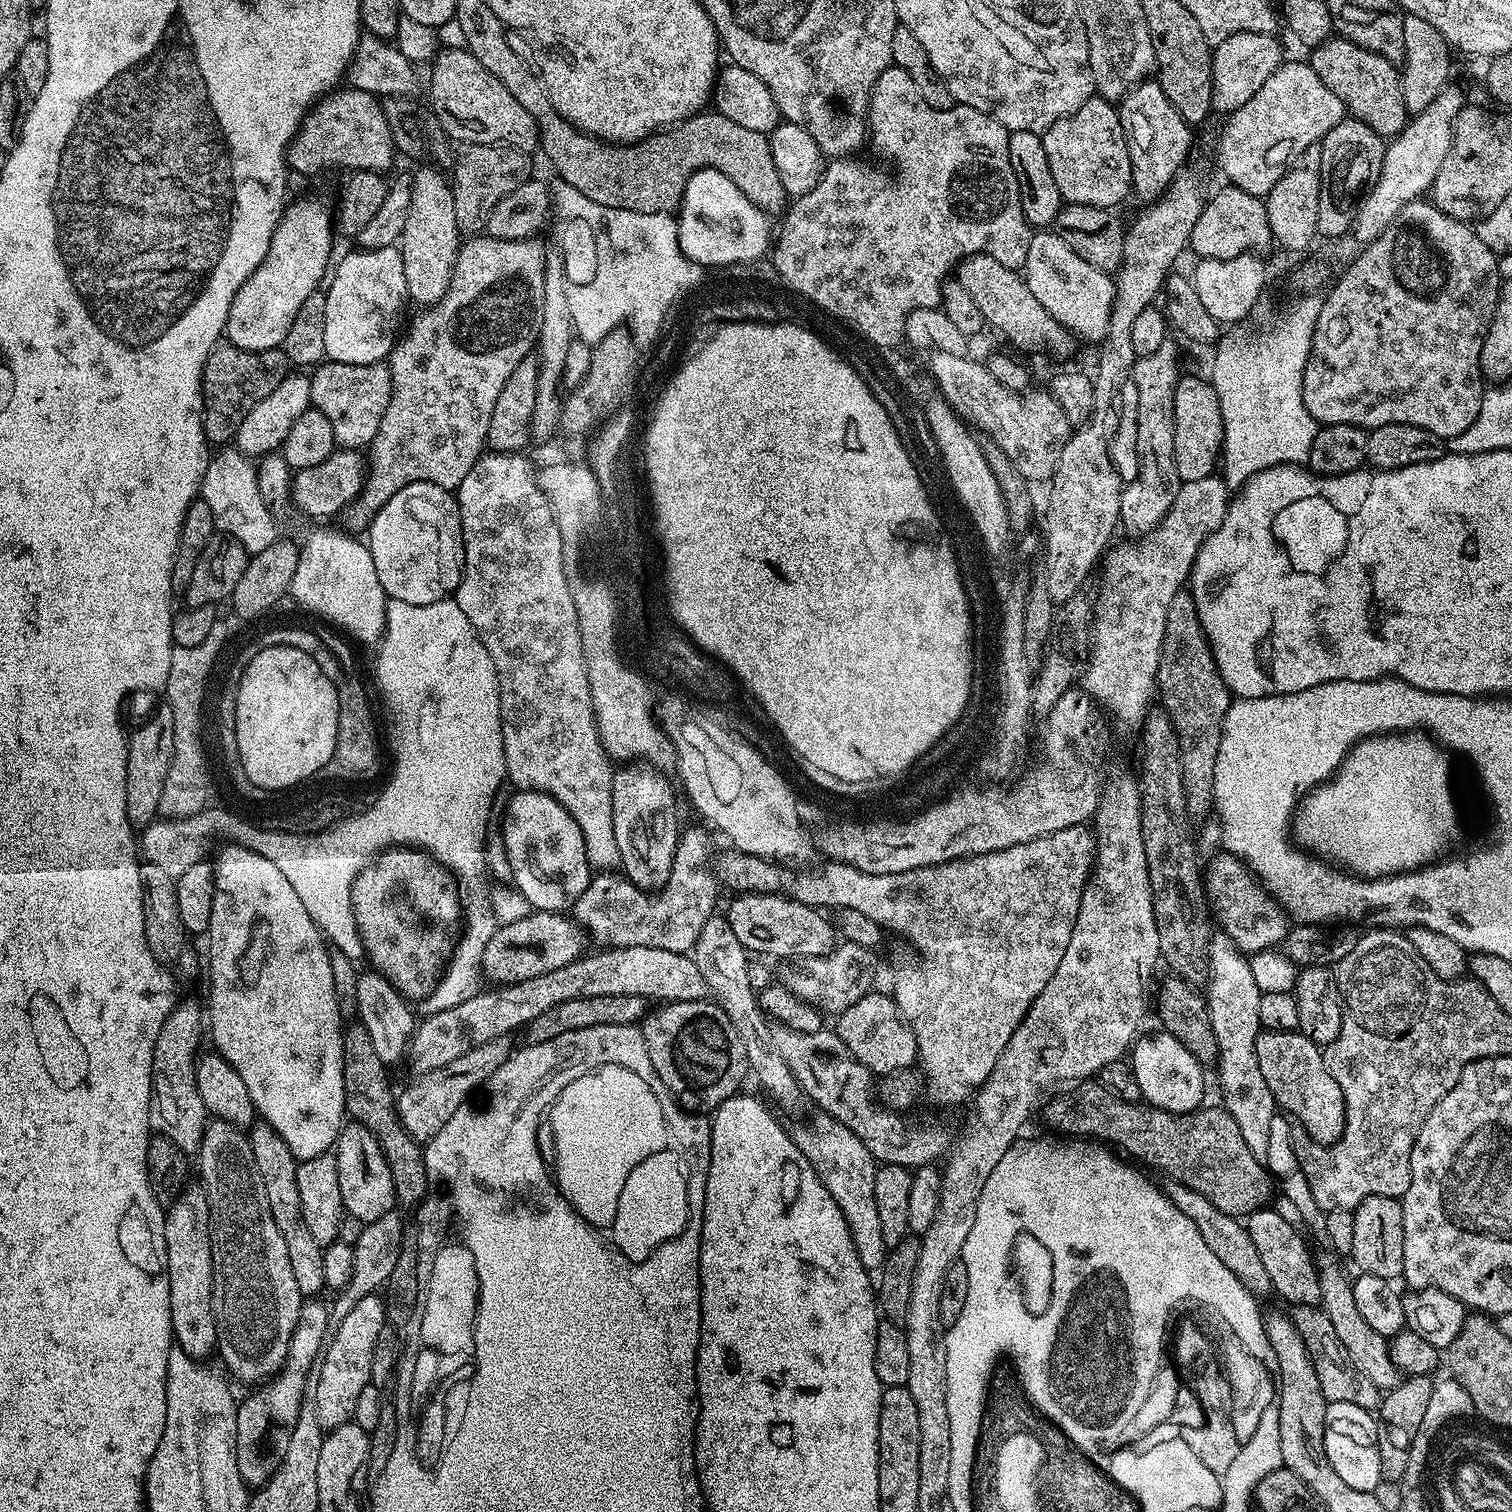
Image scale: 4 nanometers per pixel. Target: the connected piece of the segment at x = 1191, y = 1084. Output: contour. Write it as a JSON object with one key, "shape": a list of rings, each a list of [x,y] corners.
{"shape":[[[1156,1030],[1153,1036],[1141,1035],[1130,1049],[1130,1067],[1141,1097],[1155,1108],[1167,1112],[1195,1112],[1205,1103],[1204,1100],[1204,1072],[1205,1069],[1196,1061],[1194,1054],[1178,1042],[1178,1038],[1169,1032]]]}

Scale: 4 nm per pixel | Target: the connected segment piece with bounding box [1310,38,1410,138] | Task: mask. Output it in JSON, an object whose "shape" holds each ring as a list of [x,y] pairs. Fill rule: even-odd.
{"shape":[[[1329,38],[1325,44],[1311,49],[1310,56],[1314,74],[1322,78],[1323,84],[1333,94],[1342,98],[1351,119],[1360,120],[1370,126],[1370,130],[1377,132],[1381,138],[1399,136],[1404,125],[1408,123],[1410,114],[1402,102],[1402,86],[1397,65],[1343,38]]]}

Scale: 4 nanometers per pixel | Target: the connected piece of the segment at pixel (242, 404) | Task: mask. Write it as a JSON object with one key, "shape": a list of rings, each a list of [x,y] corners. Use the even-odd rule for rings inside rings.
{"shape":[[[227,342],[215,344],[206,358],[200,381],[200,394],[204,398],[204,436],[209,445],[224,446],[235,441],[242,418],[246,418],[266,394],[274,394],[278,382],[289,374],[288,356],[280,348],[251,352]]]}

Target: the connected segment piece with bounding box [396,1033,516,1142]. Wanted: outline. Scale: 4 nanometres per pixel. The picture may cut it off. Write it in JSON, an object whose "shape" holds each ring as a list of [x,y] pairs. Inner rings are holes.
{"shape":[[[511,1033],[499,1035],[461,1057],[454,1058],[447,1066],[413,1077],[414,1080],[402,1092],[399,1091],[396,1098],[396,1110],[404,1130],[418,1142],[432,1140],[461,1105],[469,1101],[468,1095],[474,1090],[479,1091],[494,1071],[506,1063],[516,1048],[516,1042],[512,1039]]]}

